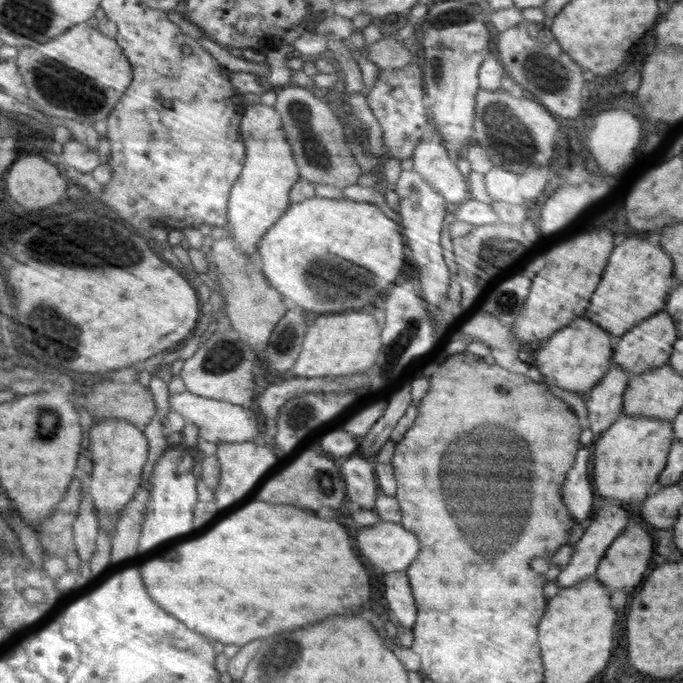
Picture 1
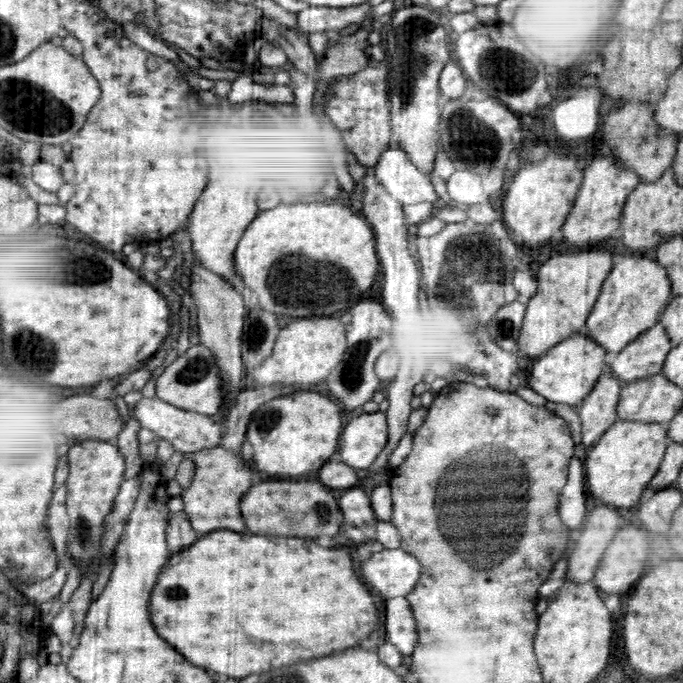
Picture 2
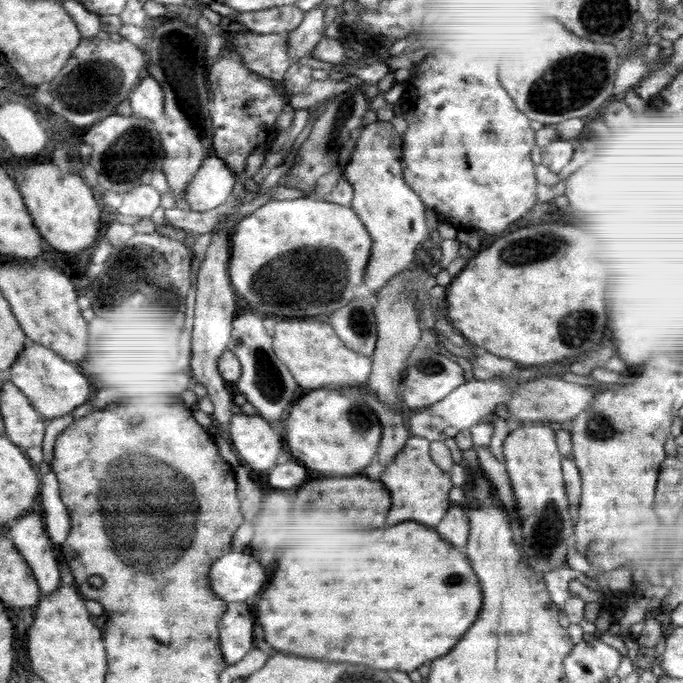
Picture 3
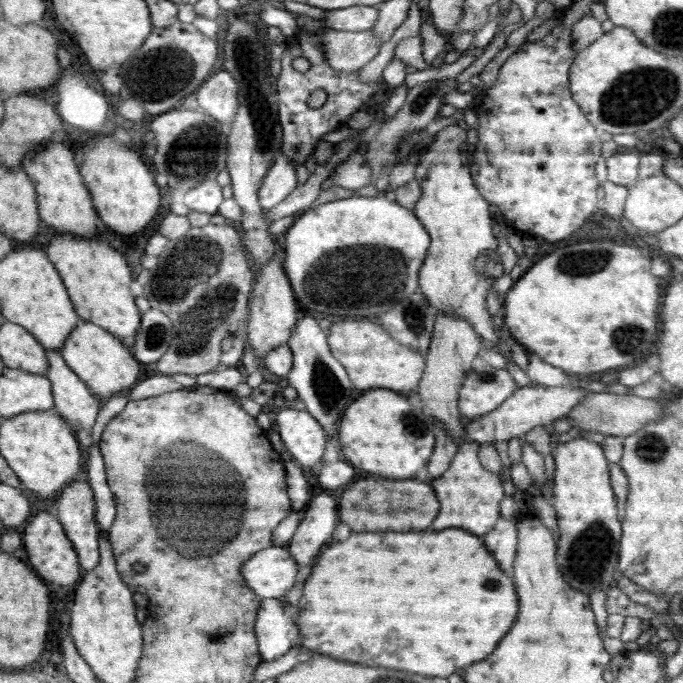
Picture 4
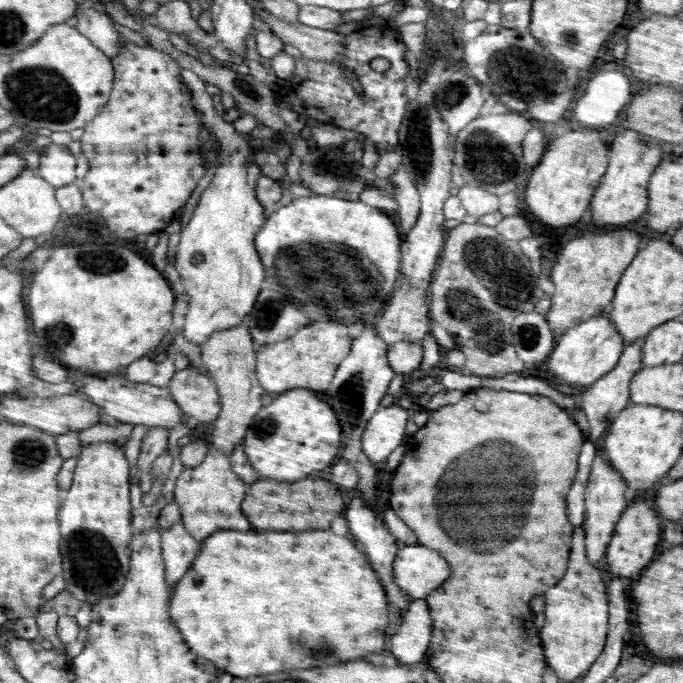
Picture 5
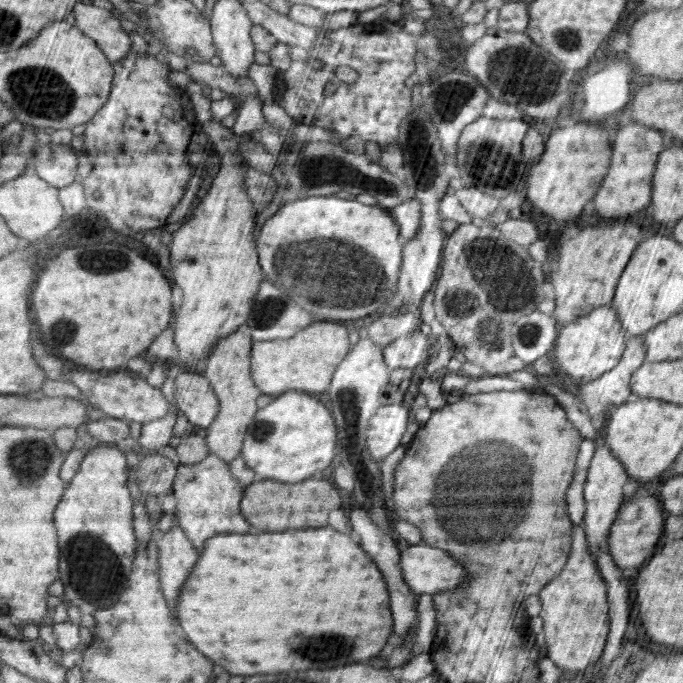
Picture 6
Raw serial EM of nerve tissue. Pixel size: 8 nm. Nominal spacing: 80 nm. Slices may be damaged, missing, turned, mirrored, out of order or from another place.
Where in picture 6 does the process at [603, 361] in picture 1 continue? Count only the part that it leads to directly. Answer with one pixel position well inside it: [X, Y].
[589, 347]

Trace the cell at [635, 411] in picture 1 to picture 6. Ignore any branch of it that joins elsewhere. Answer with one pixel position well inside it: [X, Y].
[678, 380]

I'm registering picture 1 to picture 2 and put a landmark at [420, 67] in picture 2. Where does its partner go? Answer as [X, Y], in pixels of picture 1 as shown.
[456, 62]

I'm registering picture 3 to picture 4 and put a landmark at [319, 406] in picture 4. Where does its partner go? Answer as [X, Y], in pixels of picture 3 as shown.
[268, 408]

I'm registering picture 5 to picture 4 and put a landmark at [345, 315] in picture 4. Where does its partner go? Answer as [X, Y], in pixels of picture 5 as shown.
[337, 315]

